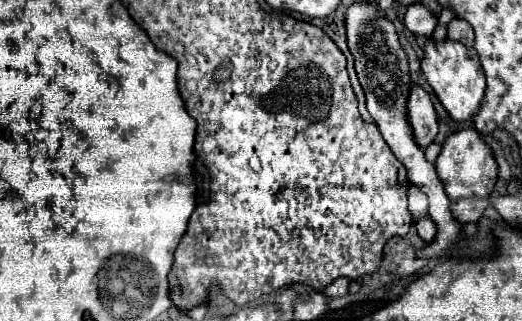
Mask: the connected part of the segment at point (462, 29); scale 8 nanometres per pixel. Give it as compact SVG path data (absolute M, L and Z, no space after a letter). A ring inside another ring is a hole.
M455 17L455 19L449 23L449 39L455 39L455 41L463 43L465 47L473 47L473 39L475 39L473 27L471 27L467 21Z

